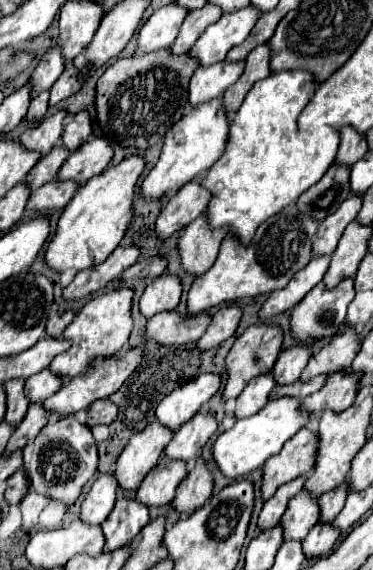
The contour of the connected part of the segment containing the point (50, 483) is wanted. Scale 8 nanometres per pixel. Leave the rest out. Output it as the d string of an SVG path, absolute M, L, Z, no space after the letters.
M74 417L50 421L38 433L38 437L22 449L22 455L22 467L26 471L26 477L30 479L30 487L36 489L36 493L60 501L66 507L70 507L80 497L82 487L98 469L98 451L94 437L90 429L78 423Z

